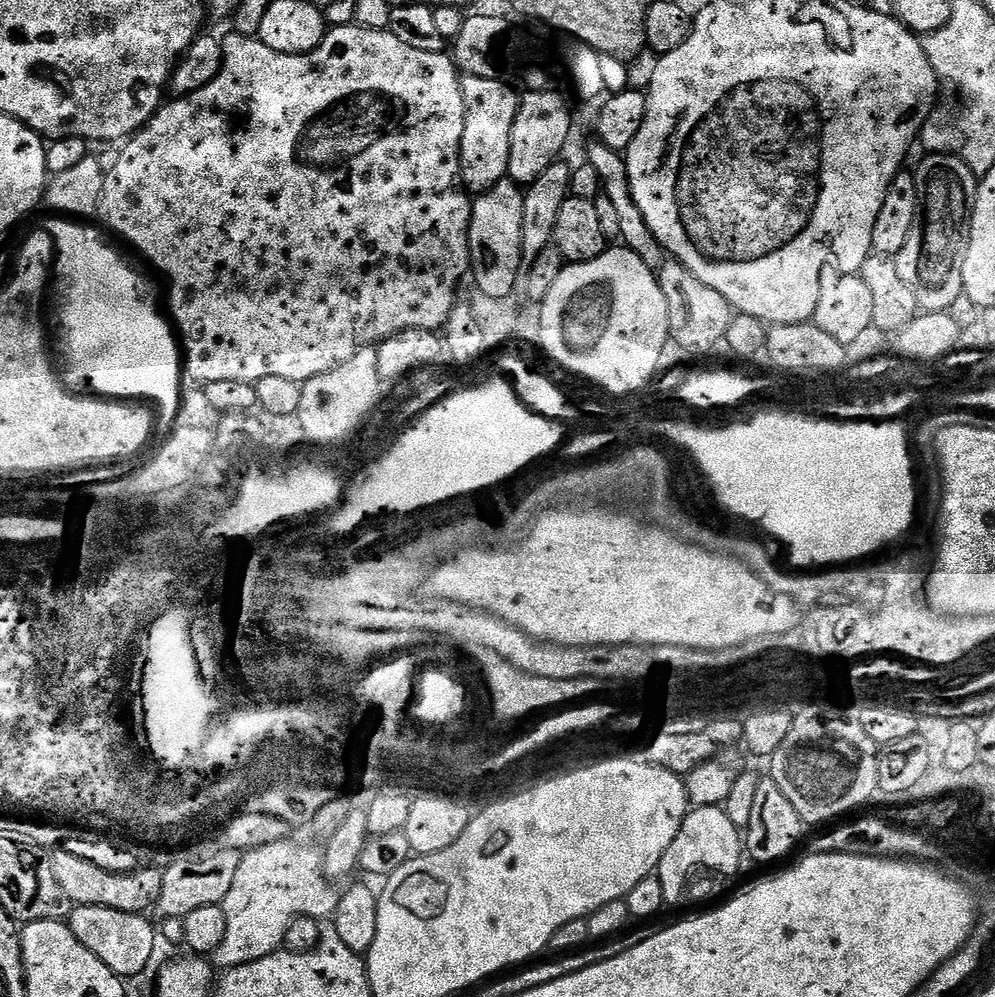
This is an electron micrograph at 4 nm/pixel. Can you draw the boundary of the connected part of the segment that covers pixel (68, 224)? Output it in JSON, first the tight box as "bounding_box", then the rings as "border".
{"bounding_box":[46,218,182,434],"border":[[[52,218],[49,224],[46,224],[46,231],[52,236],[52,241],[56,243],[56,258],[54,261],[54,292],[56,288],[56,324],[60,327],[60,344],[64,347],[64,356],[68,359],[68,364],[93,388],[95,395],[100,398],[131,398],[136,402],[148,402],[144,400],[153,400],[156,403],[154,407],[154,416],[158,421],[158,428],[164,431],[164,434],[171,433],[174,425],[177,423],[177,416],[181,410],[182,383],[182,352],[178,347],[177,337],[174,335],[174,328],[167,319],[160,317],[160,312],[156,309],[156,300],[148,293],[148,288],[144,285],[144,280],[107,244],[100,240],[96,232],[91,232],[88,228],[83,228],[83,223],[73,222],[68,218]]]}

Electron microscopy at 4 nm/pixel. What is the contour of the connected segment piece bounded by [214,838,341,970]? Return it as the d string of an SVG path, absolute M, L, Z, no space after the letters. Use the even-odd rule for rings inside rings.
M299 838L263 844L241 855L238 874L234 874L234 886L230 886L230 894L226 894L222 905L226 914L226 938L222 938L222 946L214 954L214 960L221 964L221 969L237 968L246 962L258 962L258 958L266 958L271 952L281 951L286 930L290 930L290 922L298 918L309 916L324 922L335 915L341 893L324 873L323 860L319 847Z

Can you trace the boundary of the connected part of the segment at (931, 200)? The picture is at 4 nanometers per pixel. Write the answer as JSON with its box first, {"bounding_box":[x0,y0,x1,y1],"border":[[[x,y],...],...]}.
{"bounding_box":[914,154,978,312],"border":[[[928,154],[925,157],[925,160],[914,168],[922,209],[922,232],[924,228],[919,287],[922,289],[924,312],[947,312],[964,292],[962,261],[968,249],[978,176],[972,172],[967,162],[957,155]]]}

